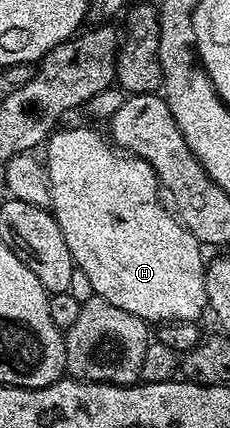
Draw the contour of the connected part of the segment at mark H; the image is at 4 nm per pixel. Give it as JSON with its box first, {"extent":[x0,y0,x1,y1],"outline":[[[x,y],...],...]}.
{"extent":[44,126,208,322],"outline":[[[62,126],[44,144],[44,149],[46,148],[44,163],[50,179],[50,208],[60,226],[60,234],[64,234],[64,242],[68,242],[68,250],[72,254],[77,271],[81,275],[82,272],[86,275],[86,280],[90,283],[91,288],[89,291],[93,295],[103,296],[105,300],[112,302],[112,306],[120,306],[120,310],[128,310],[139,316],[141,320],[147,322],[197,321],[199,319],[198,315],[202,311],[205,313],[208,308],[206,298],[207,261],[202,260],[203,245],[199,244],[197,238],[182,225],[182,221],[178,219],[177,215],[172,214],[169,207],[166,209],[162,205],[162,200],[158,197],[158,192],[160,193],[158,175],[152,170],[152,166],[148,166],[148,162],[129,154],[123,154],[117,147],[108,143],[107,137],[103,133],[102,136],[94,128],[65,128],[65,126]]]}

